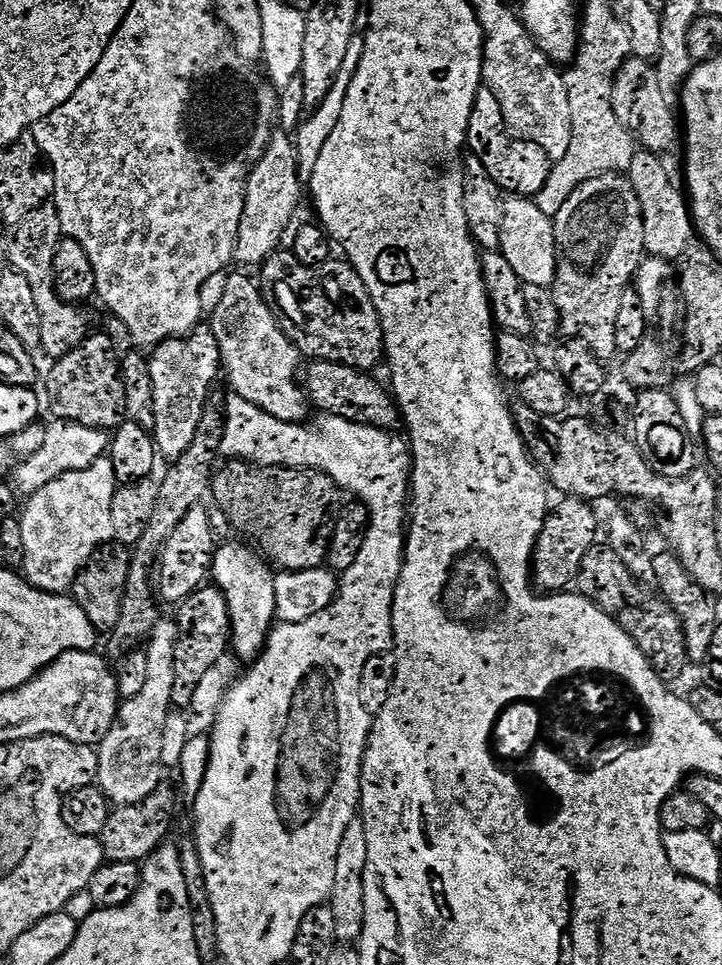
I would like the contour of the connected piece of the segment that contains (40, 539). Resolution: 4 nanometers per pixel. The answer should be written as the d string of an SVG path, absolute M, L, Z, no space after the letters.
M107 455L77 472L51 480L27 497L28 505L18 519L18 548L24 551L23 575L44 592L64 594L76 583L76 575L92 559L96 548L113 543L110 502L118 487L114 466Z

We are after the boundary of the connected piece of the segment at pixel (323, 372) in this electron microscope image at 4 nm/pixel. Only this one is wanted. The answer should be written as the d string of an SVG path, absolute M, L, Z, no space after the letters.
M314 360L305 363L302 368L302 387L309 405L317 413L325 416L337 416L355 424L365 424L371 428L392 430L396 420L398 424L398 408L393 397L389 395L376 380L371 380L367 371L342 366L325 360Z

